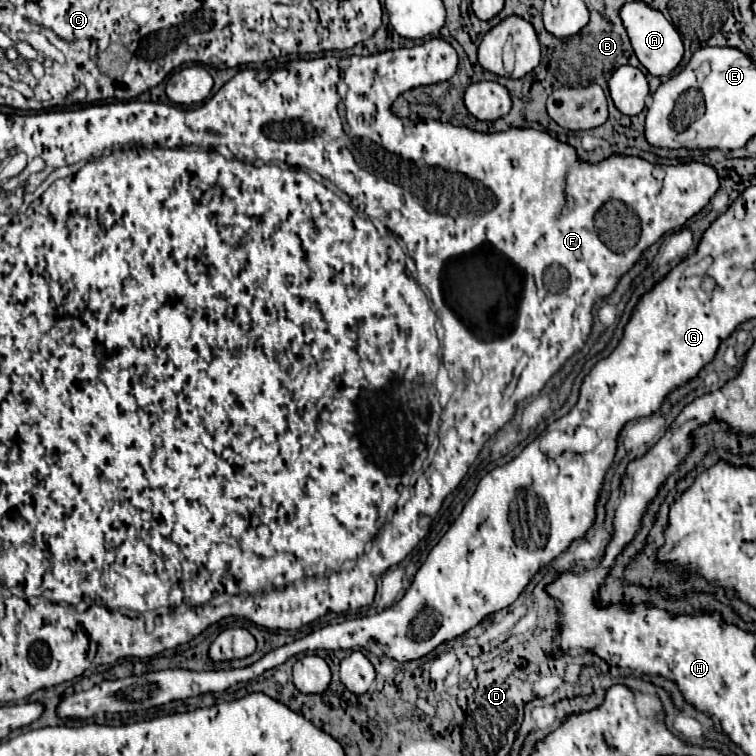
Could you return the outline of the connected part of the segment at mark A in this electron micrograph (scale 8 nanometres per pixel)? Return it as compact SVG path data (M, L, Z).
M644 2L626 4L620 10L620 16L622 16L622 22L624 22L626 30L628 30L632 48L634 48L640 64L652 76L670 76L678 68L678 64L680 64L682 56L684 56L684 46L682 46L680 34L674 30L674 26L662 16L662 12L658 12L654 8L648 8Z

